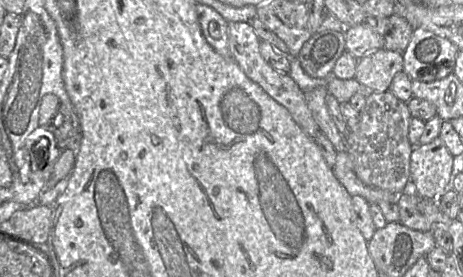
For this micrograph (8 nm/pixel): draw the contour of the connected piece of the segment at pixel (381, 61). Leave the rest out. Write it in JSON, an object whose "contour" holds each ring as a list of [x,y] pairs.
{"contour":[[[382,48],[358,59],[355,79],[373,92],[384,92],[389,89],[394,76],[401,71],[403,71],[403,53]]]}

